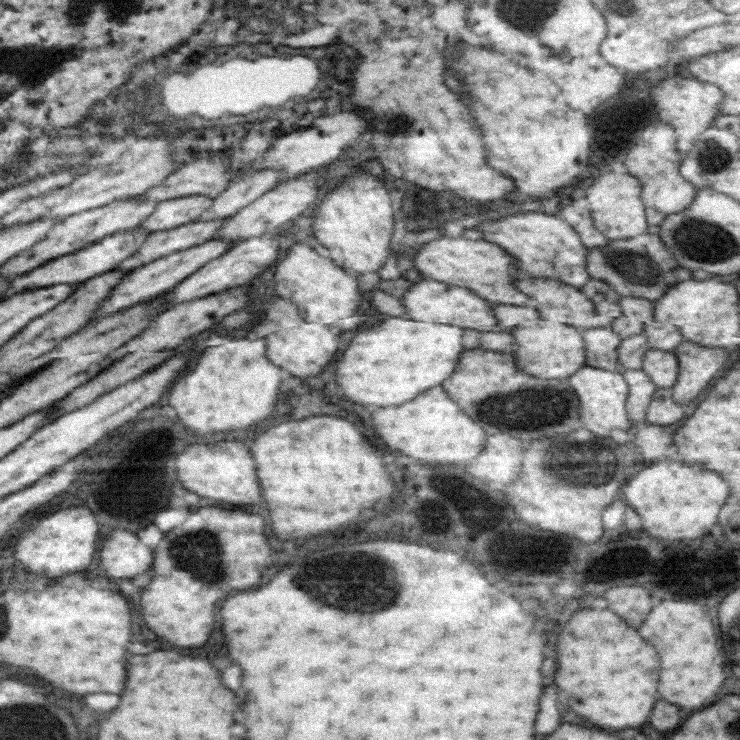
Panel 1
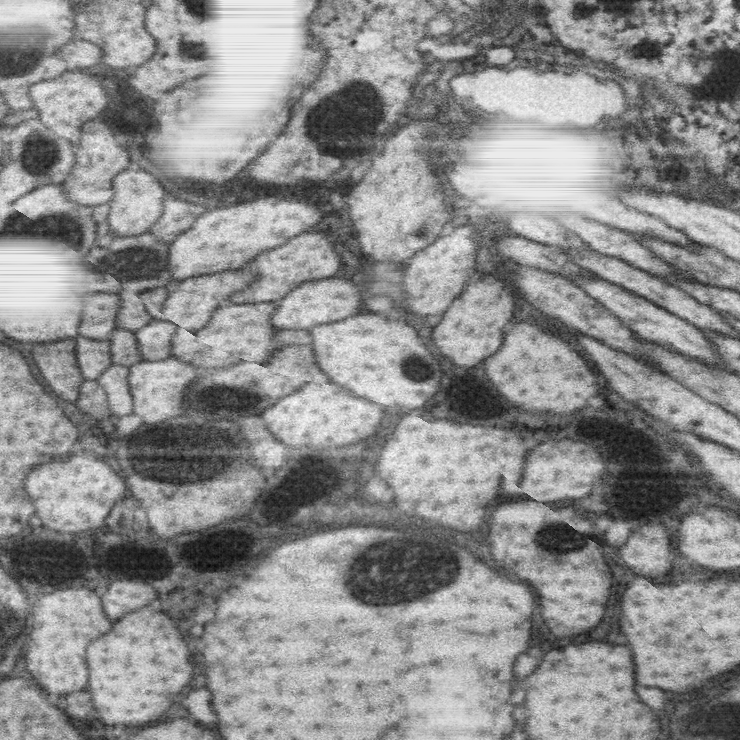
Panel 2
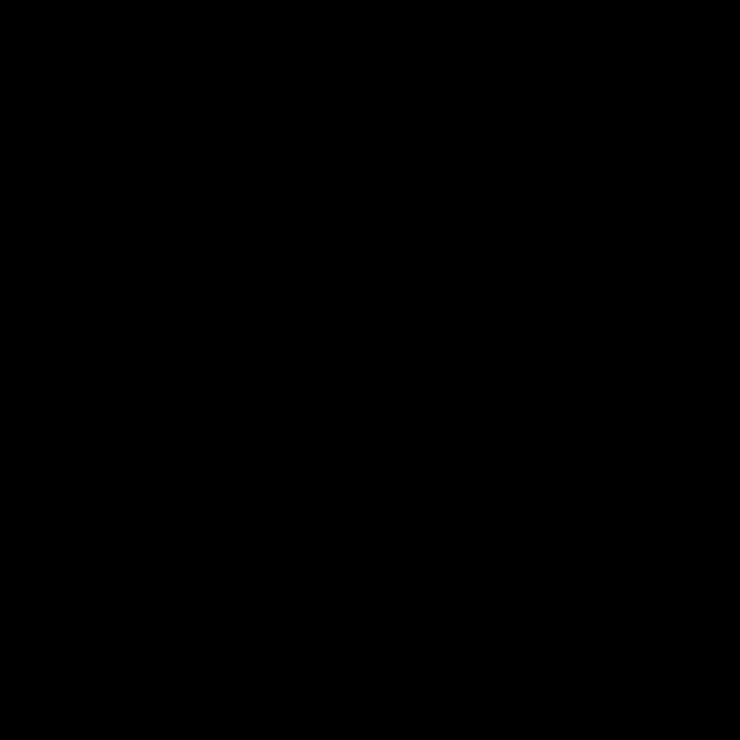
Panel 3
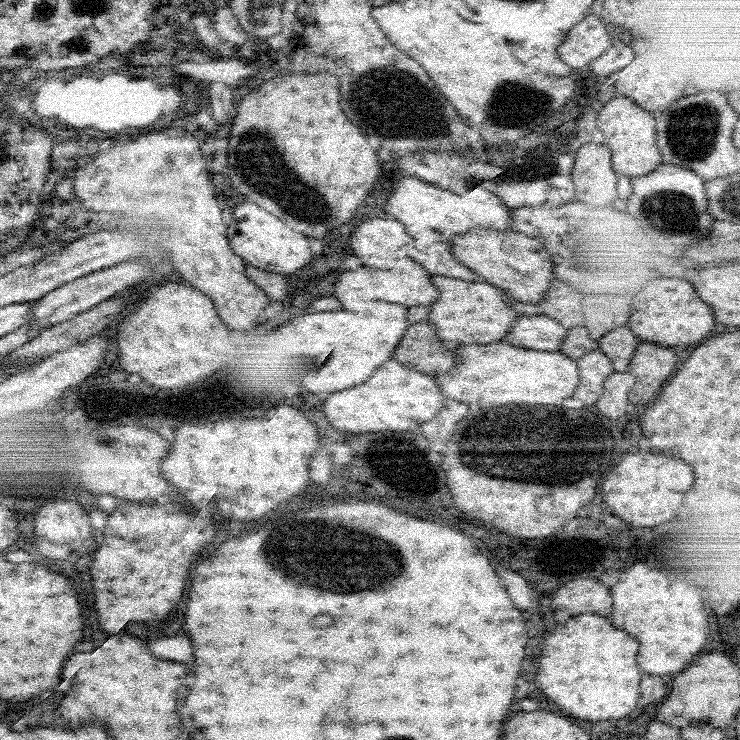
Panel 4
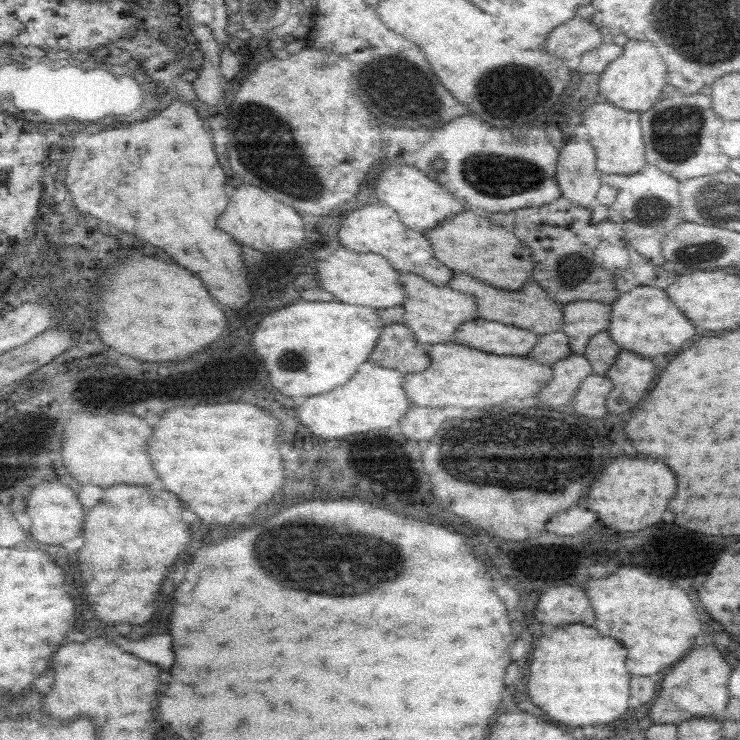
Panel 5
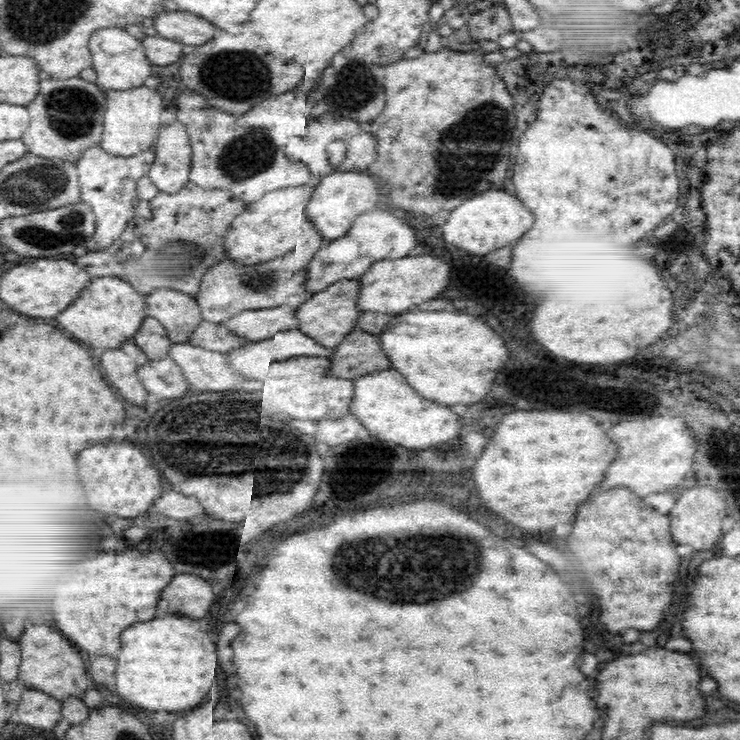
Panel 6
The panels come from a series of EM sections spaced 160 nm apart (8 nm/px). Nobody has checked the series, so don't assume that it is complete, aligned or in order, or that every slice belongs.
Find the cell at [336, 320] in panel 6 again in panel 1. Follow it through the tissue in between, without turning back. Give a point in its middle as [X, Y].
[544, 347]

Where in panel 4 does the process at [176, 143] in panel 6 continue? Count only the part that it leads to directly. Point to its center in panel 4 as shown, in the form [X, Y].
[594, 179]

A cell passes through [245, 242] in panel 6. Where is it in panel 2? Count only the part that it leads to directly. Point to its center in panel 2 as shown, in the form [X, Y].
[190, 305]

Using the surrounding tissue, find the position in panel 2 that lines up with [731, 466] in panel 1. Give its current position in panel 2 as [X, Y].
[9, 461]

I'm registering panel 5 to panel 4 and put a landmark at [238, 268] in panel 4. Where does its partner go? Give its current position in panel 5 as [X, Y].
[245, 261]

